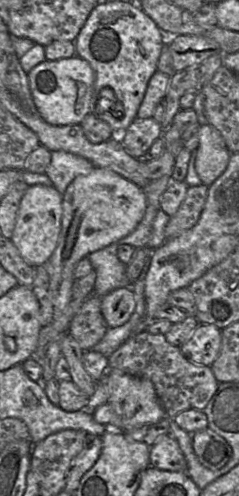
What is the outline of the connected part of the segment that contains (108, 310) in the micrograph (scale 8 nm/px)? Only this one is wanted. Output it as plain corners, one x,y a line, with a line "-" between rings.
130,287
112,290
101,298
101,312
108,327
125,324
134,313
136,301

